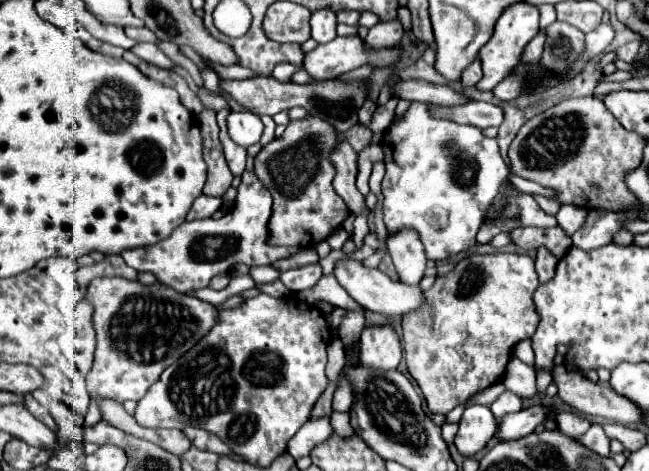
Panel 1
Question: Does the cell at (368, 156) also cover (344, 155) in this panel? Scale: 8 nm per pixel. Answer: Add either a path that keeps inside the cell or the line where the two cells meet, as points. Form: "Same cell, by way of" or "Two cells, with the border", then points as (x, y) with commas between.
Two cells, with the border (358, 153), (358, 175), (356, 176), (356, 188), (358, 188), (360, 194), (363, 194), (365, 197)

